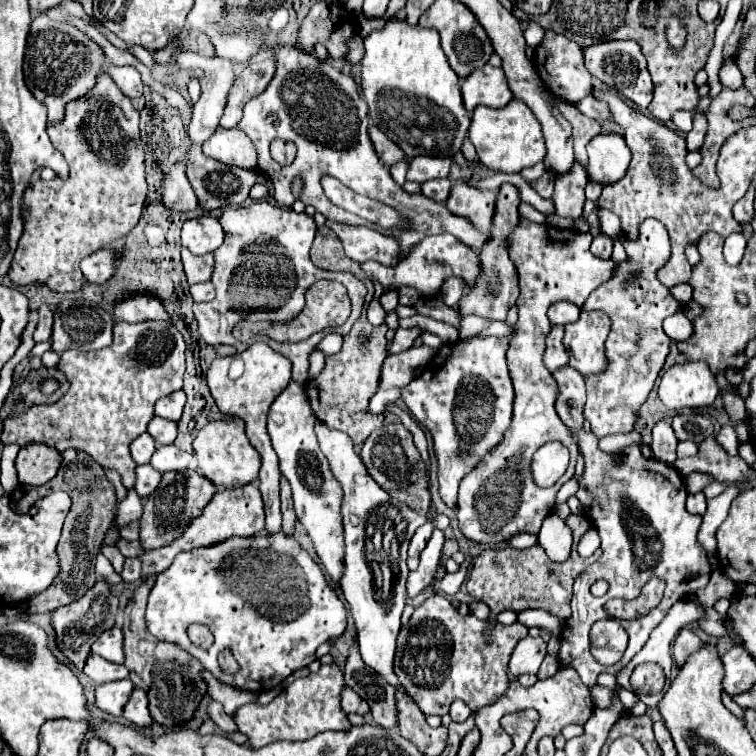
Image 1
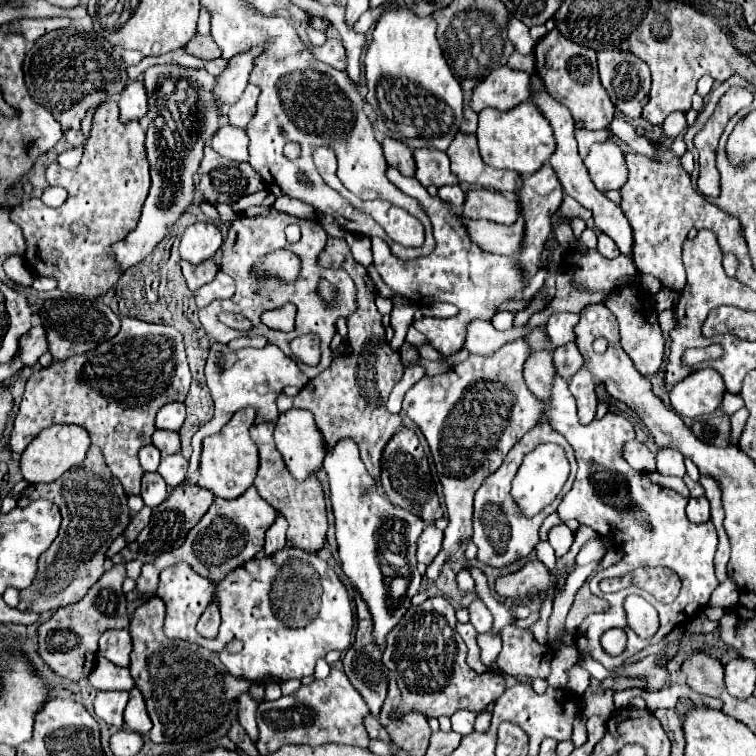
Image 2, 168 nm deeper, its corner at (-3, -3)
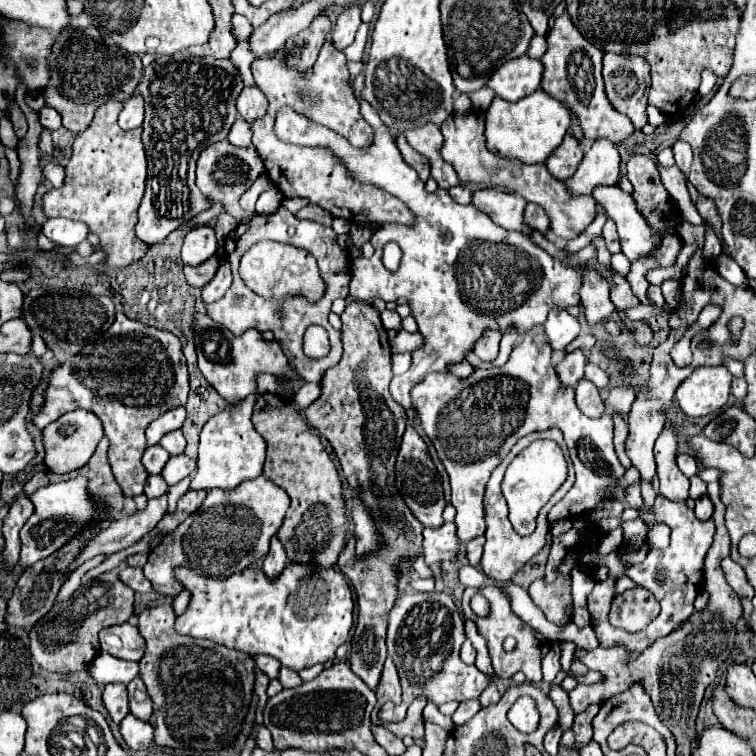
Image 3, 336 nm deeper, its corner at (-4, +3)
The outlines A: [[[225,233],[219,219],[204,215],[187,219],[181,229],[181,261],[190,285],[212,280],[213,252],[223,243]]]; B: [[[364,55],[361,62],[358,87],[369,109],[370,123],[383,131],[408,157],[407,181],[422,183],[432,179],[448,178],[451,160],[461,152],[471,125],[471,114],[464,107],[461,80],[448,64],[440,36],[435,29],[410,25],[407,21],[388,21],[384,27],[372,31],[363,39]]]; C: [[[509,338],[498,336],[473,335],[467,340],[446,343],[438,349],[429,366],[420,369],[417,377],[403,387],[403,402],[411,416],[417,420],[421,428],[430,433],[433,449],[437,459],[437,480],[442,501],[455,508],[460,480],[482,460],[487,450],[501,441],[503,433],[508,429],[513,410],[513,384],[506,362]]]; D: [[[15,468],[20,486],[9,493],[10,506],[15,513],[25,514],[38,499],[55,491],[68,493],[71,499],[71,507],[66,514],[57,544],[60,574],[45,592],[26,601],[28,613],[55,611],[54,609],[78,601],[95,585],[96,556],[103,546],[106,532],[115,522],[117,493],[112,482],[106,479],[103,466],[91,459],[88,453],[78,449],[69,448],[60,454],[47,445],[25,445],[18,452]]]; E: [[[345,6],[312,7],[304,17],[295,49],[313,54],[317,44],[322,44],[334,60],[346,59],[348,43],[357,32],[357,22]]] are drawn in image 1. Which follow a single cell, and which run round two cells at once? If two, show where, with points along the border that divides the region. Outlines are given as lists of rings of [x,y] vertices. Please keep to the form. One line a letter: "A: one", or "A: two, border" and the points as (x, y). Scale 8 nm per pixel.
A: two, border (183, 248), (186, 247), (194, 254), (205, 254), (207, 252), (212, 254)
B: two, border (451, 159), (447, 156), (417, 155), (408, 161)
C: one
D: two, border (61, 454), (56, 474), (44, 484), (39, 486), (20, 485)
E: one

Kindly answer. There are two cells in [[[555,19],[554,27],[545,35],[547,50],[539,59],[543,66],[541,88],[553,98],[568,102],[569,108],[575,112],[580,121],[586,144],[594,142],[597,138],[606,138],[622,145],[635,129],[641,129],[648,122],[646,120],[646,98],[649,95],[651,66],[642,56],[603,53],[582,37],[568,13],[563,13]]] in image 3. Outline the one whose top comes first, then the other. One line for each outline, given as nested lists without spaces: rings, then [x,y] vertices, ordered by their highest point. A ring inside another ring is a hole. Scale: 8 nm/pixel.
[[[568,13],[555,19],[554,27],[545,35],[547,50],[539,59],[543,66],[541,88],[553,98],[568,102],[580,121],[586,144],[606,138],[622,145],[635,129],[630,118],[618,112],[608,100],[602,76],[602,50],[582,37]]]
[[[603,53],[602,76],[608,100],[618,112],[630,118],[634,129],[641,129],[648,122],[646,120],[646,98],[648,98],[648,88],[650,88],[650,67],[648,61],[642,56]]]

